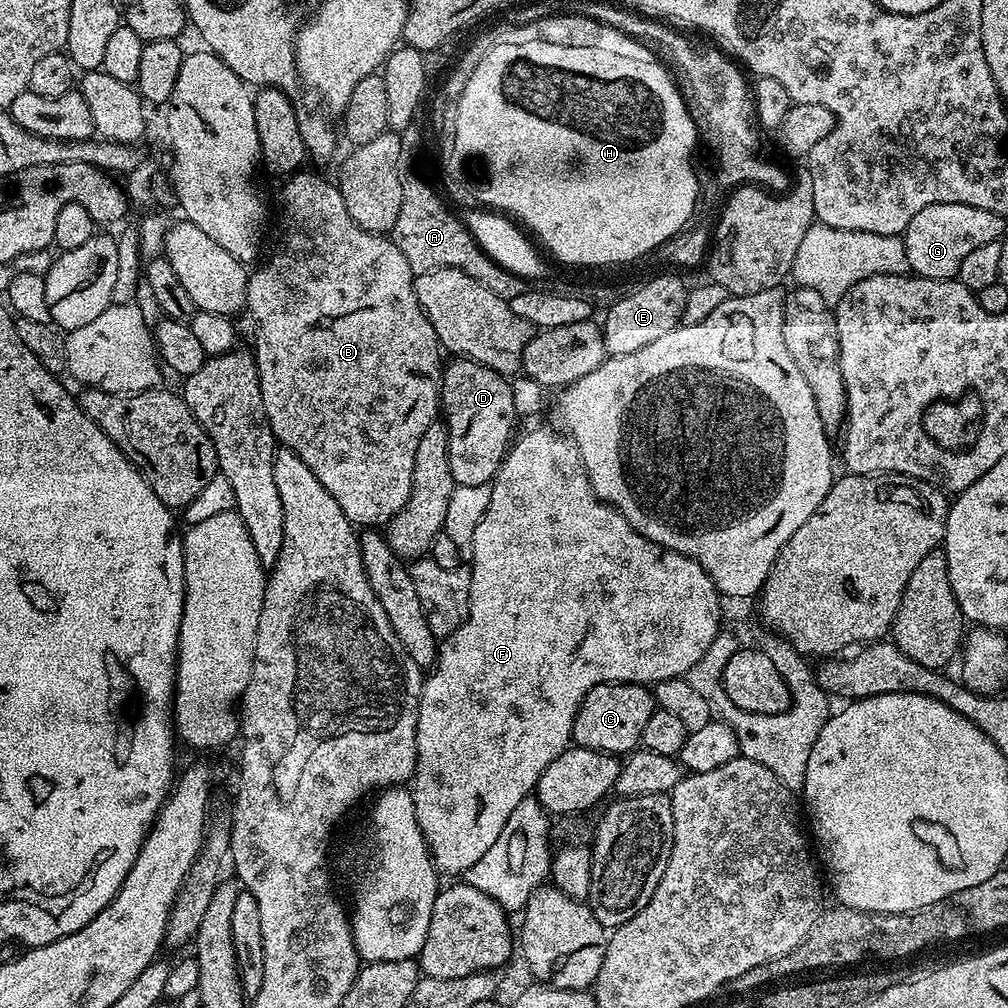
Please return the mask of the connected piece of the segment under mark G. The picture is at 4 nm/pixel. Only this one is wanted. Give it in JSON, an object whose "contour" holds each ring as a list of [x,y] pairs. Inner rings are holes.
{"contour":[[[935,204],[918,210],[902,233],[905,242],[905,256],[909,259],[911,271],[917,276],[935,280],[951,280],[959,277],[962,261],[978,246],[1000,240],[1005,235],[1005,217],[990,210],[978,210],[978,206],[961,204]]]}

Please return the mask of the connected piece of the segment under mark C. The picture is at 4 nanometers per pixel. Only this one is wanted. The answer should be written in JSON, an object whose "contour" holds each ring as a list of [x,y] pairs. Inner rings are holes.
{"contour":[[[609,682],[594,686],[576,711],[572,727],[575,747],[627,754],[640,744],[642,730],[646,730],[646,722],[650,722],[650,714],[657,707],[653,693],[645,685]]]}

